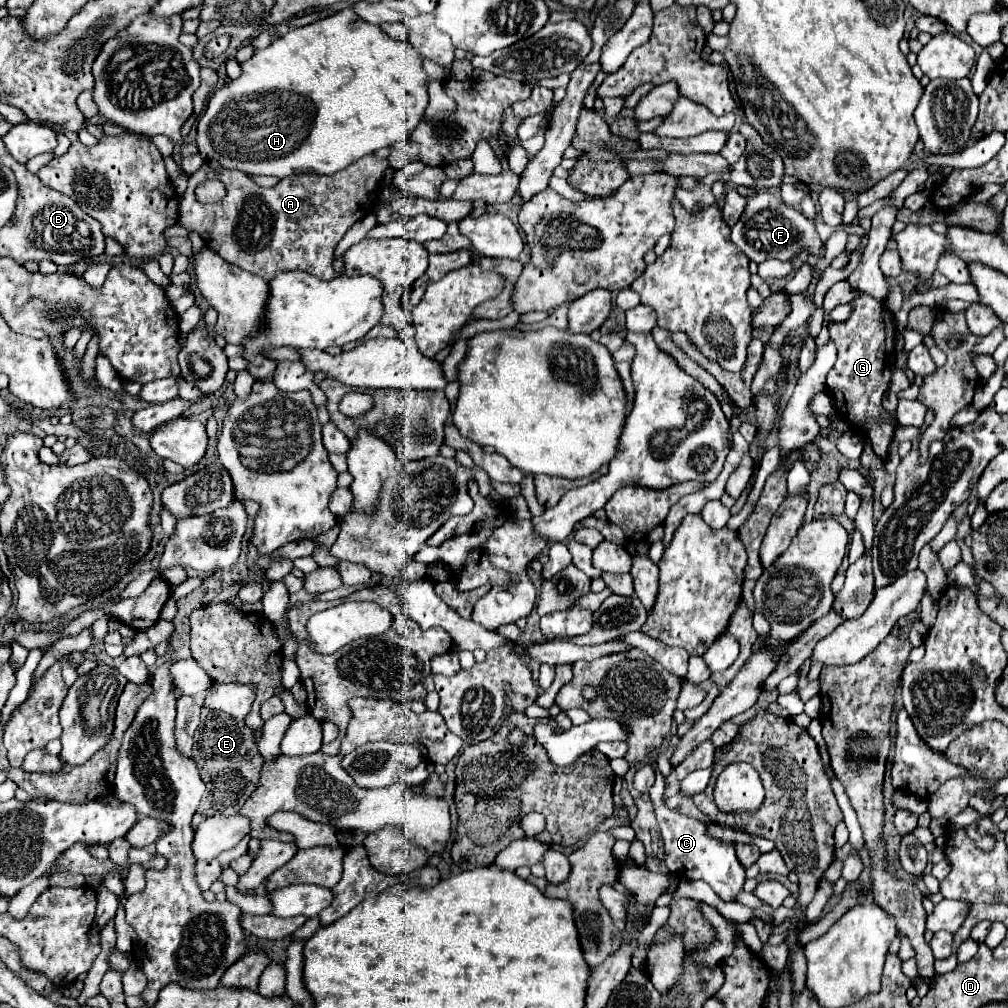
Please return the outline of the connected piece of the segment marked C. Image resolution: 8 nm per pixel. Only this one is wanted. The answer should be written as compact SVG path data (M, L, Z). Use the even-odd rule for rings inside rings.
M651 760L651 766L655 770L655 784L651 786L651 800L655 806L661 838L663 838L663 850L665 850L665 866L673 876L679 878L691 878L691 880L703 880L707 882L725 902L733 900L735 894L743 890L745 882L745 868L739 864L735 856L735 846L733 844L723 844L707 834L707 824L693 820L689 816L683 816L679 812L673 812L665 806L663 802L663 786L665 786L665 776L659 772L655 760Z

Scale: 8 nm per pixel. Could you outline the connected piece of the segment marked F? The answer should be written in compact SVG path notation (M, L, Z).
M757 192L747 196L747 208L739 222L731 228L733 244L751 260L751 262L765 262L769 258L777 258L781 262L791 262L801 252L811 256L821 256L821 248L825 242L819 238L819 232L801 210L785 204L781 198L769 192Z

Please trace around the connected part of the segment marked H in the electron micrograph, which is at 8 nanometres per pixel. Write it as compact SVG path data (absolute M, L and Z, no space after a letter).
M345 8L337 14L317 20L309 26L295 28L295 30L287 32L285 36L271 42L267 48L257 50L247 62L241 64L241 70L243 72L239 78L231 80L229 84L219 86L215 90L215 94L211 96L207 112L201 116L199 126L197 126L197 148L205 160L217 160L227 170L239 170L239 172L253 174L253 176L273 174L273 176L285 178L285 176L291 176L293 172L335 174L335 172L347 168L349 164L353 164L355 160L377 152L379 148L393 146L395 142L405 140L405 136L409 136L415 130L415 126L421 122L425 108L427 108L427 74L421 66L421 54L417 54L409 42L391 40L387 34L381 32L379 26L361 20L353 12L353 8Z

